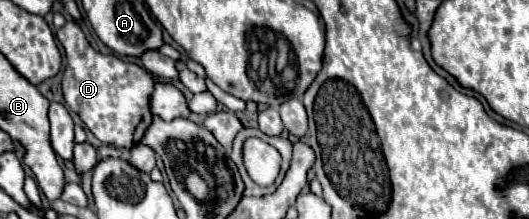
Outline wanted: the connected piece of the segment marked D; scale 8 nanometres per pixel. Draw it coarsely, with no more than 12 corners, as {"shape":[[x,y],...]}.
{"shape":[[59,27],[67,105],[105,145],[151,125],[153,75]]}

